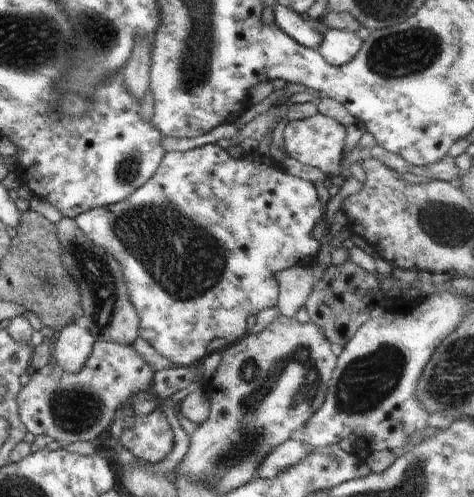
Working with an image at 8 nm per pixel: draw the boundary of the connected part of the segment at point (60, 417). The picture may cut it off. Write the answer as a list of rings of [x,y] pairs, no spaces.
[[[95,341],[93,351],[78,372],[65,371],[64,367],[50,361],[26,378],[15,398],[18,416],[28,432],[48,435],[60,444],[79,440],[98,443],[115,420],[116,411],[132,395],[150,392],[154,373],[134,345]]]

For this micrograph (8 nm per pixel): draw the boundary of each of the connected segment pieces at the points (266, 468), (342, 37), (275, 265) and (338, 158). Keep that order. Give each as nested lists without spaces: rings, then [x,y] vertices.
[[[290,438],[273,451],[259,464],[257,476],[263,479],[273,479],[287,468],[295,467],[312,448],[303,442]]]
[[[328,29],[317,49],[328,64],[342,66],[356,56],[362,43],[356,31]]]
[[[209,143],[185,152],[167,152],[156,172],[123,201],[114,203],[112,206],[96,207],[91,211],[83,212],[75,218],[75,221],[90,242],[102,247],[121,266],[129,299],[139,314],[139,336],[144,338],[158,354],[170,359],[174,366],[184,367],[200,365],[208,355],[208,344],[214,338],[225,338],[229,344],[232,344],[248,334],[246,323],[248,316],[256,316],[260,310],[272,308],[277,304],[279,272],[300,264],[308,265],[311,259],[314,264],[313,258],[318,254],[320,242],[314,239],[312,229],[318,220],[324,218],[325,211],[325,202],[321,202],[312,182],[290,175],[284,168],[267,161],[262,153],[234,158],[226,149]]]
[[[316,113],[305,119],[296,119],[289,121],[284,128],[283,138],[287,154],[302,162],[318,168],[326,174],[326,176],[337,176],[342,172],[344,157],[344,138],[346,128],[344,128],[337,120]]]

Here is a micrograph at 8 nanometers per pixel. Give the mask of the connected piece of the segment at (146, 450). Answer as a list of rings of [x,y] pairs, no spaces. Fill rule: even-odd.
[[[161,408],[146,416],[132,414],[136,422],[131,429],[124,427],[120,444],[132,456],[146,464],[160,462],[174,446],[174,435]]]

